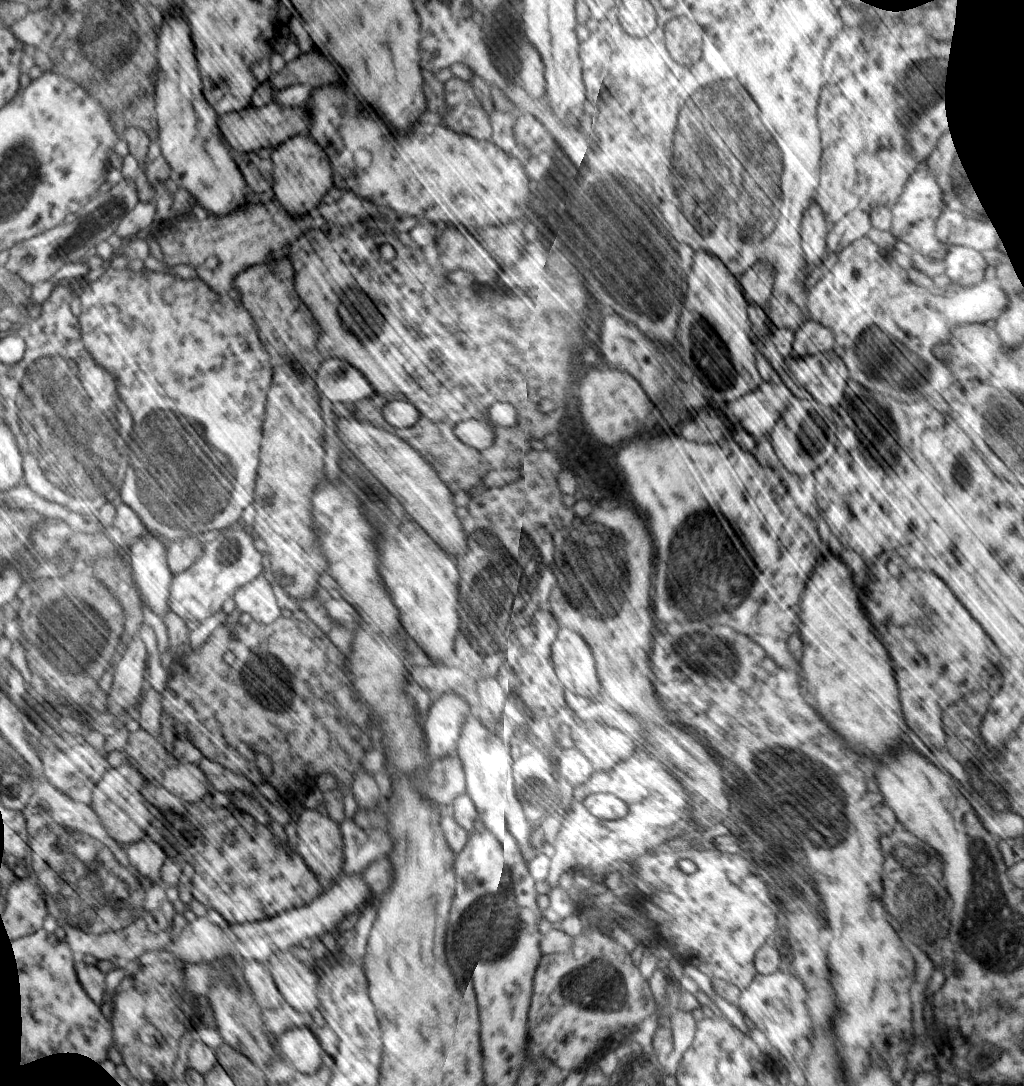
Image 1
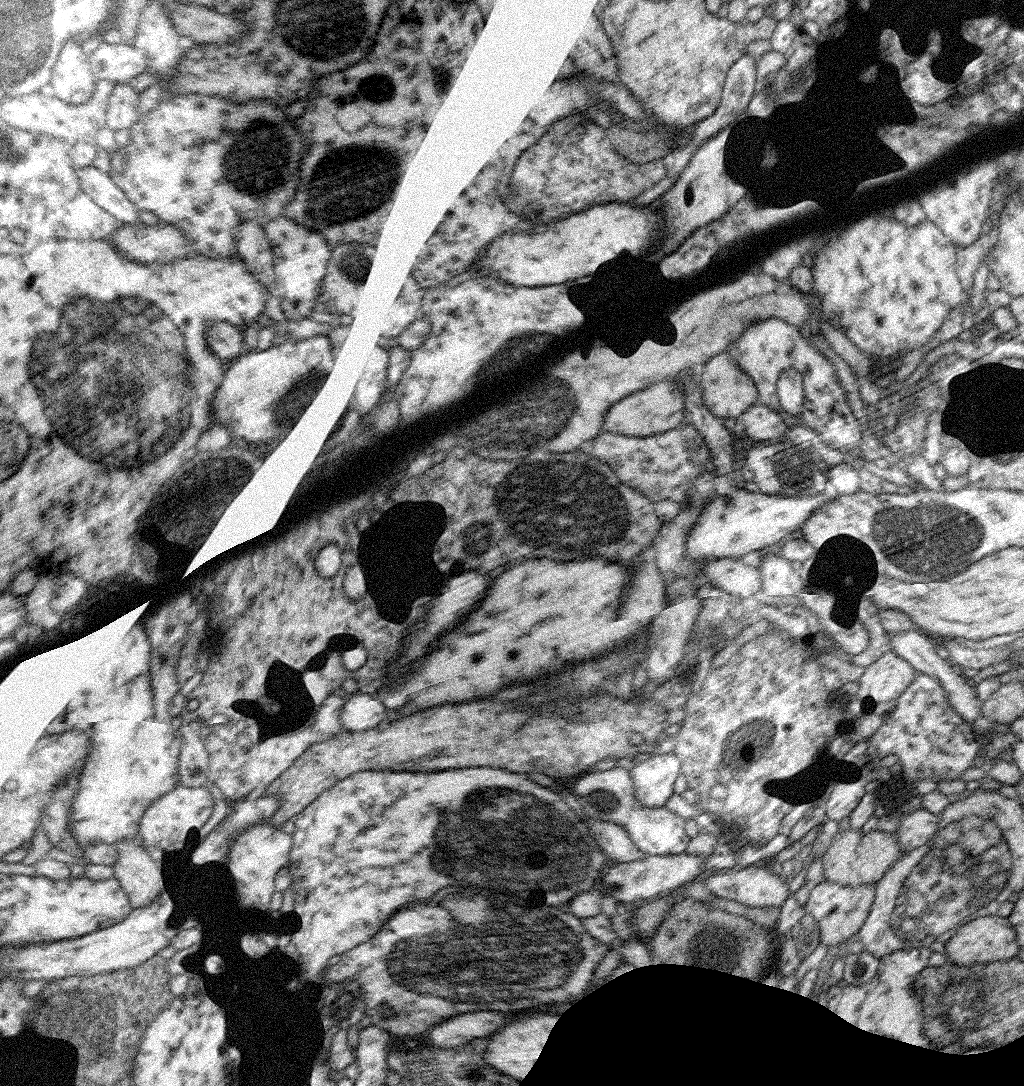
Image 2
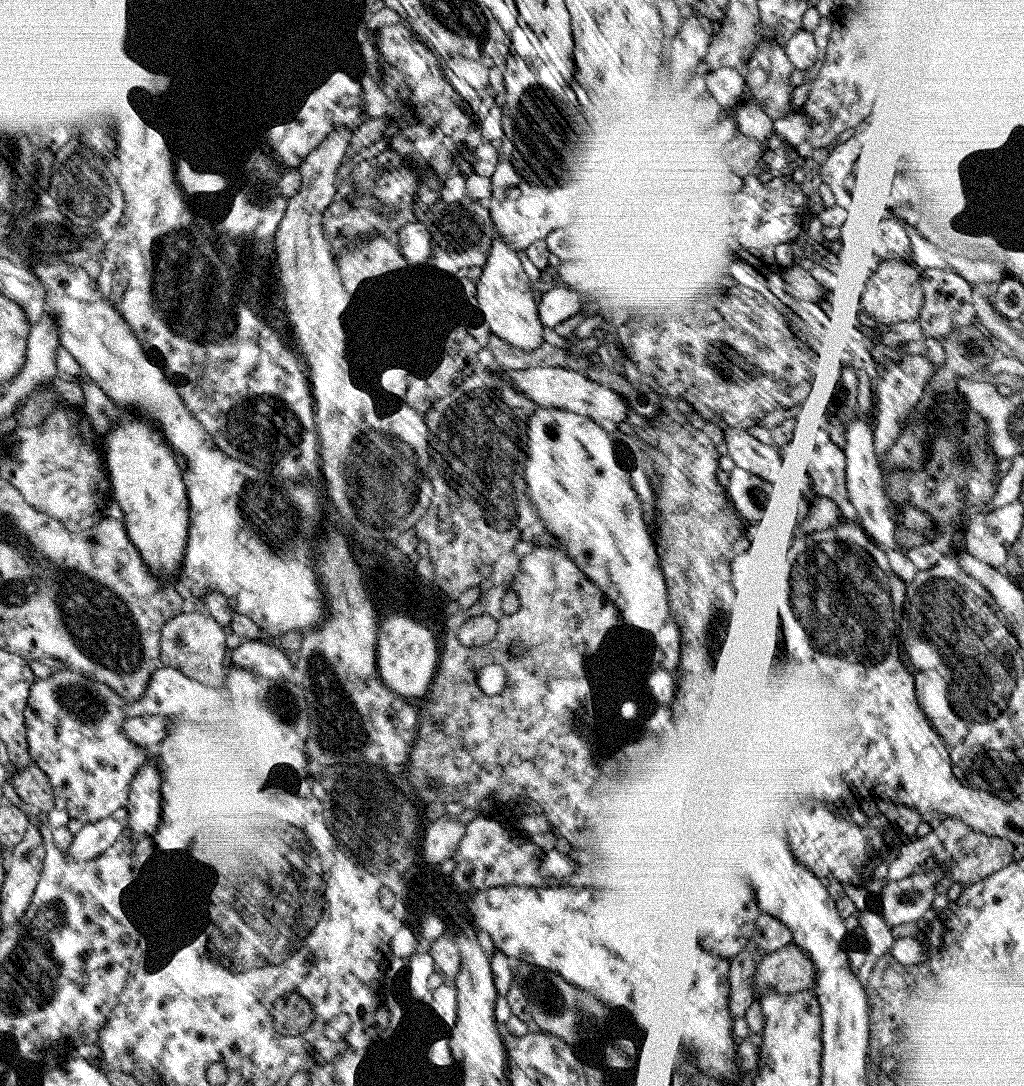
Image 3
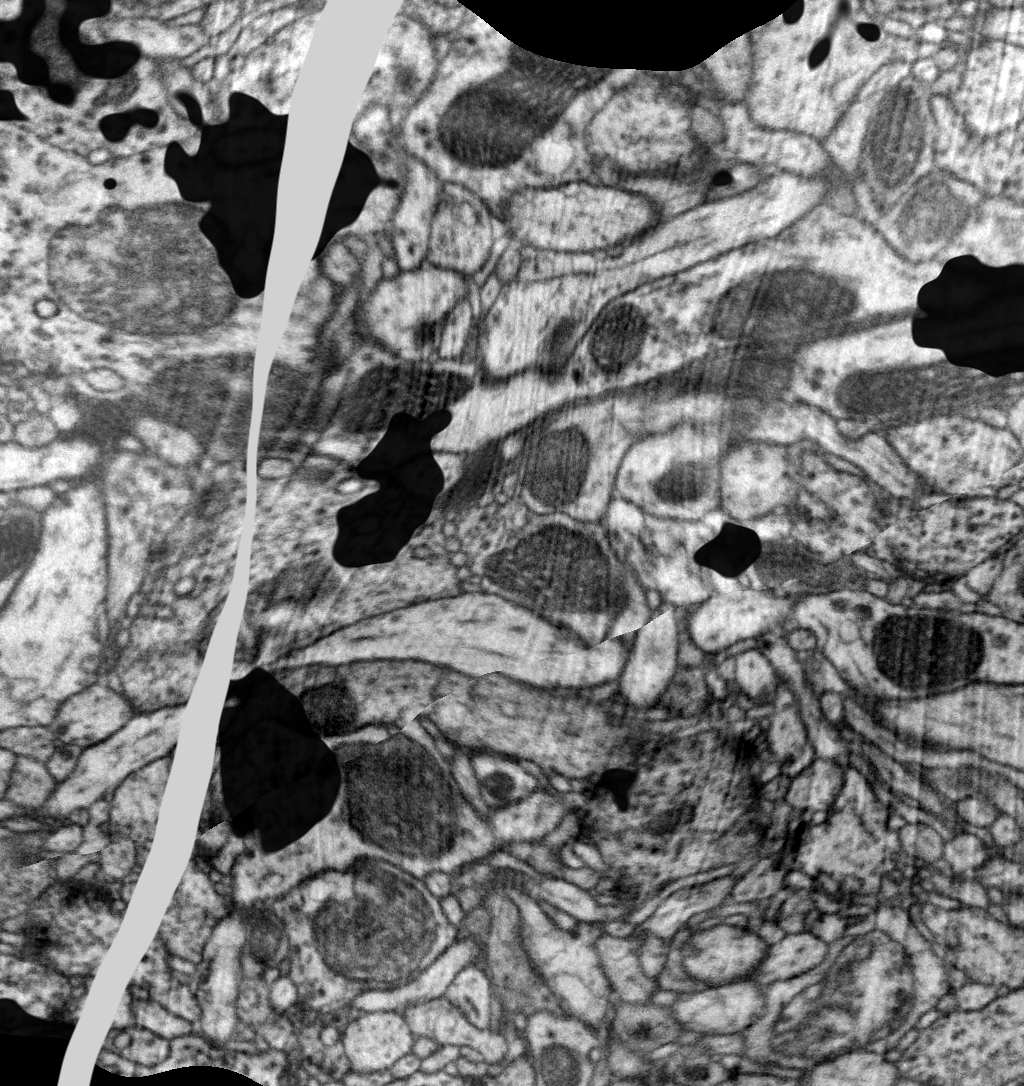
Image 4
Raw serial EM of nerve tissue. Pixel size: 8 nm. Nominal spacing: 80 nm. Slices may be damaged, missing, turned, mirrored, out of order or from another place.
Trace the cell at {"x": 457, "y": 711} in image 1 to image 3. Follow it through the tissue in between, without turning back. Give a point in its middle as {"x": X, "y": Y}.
{"x": 561, "y": 302}

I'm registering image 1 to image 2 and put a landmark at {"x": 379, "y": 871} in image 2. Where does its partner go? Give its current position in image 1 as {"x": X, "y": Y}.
{"x": 162, "y": 366}

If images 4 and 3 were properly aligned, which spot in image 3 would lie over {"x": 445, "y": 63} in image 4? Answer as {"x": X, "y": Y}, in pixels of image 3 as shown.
{"x": 57, "y": 670}

